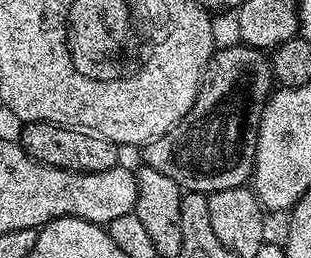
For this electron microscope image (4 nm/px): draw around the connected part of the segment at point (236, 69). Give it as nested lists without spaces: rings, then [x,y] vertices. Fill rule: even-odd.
[[[235,46],[213,50],[212,60],[204,70],[204,82],[190,113],[186,113],[180,124],[143,148],[143,162],[170,177],[181,192],[211,193],[242,187],[256,170],[260,118],[268,104],[268,96],[274,90],[272,64],[259,47]],[[211,127],[212,139],[203,143],[200,130],[208,131]]]

